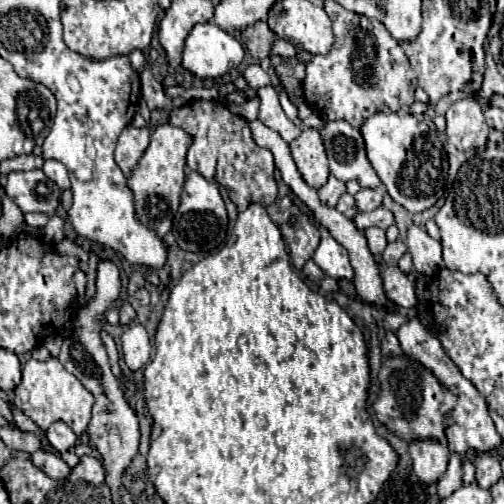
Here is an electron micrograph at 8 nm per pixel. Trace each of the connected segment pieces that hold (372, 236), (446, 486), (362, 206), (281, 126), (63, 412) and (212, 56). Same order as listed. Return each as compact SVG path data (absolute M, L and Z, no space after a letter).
M366 228L362 230L362 234L368 240L368 248L372 254L382 254L382 250L386 248L386 232L382 228Z
M452 454L450 462L448 462L448 470L446 474L438 480L438 496L444 500L448 498L454 490L458 490L462 486L462 462L460 462L460 454Z
M383 184L374 189L360 188L358 194L354 196L358 210L360 210L360 212L370 212L370 210L378 208L378 206L382 204L383 197L386 193L386 188Z
M266 86L266 88L260 88L258 90L258 98L260 98L260 110L258 110L258 120L262 124L266 124L268 128L276 130L286 142L292 142L294 138L300 136L300 128L286 118L282 106L280 106L280 100L278 100L278 94L272 86Z
M48 358L44 362L40 360L28 360L22 366L22 382L14 390L16 398L14 404L24 410L26 416L30 416L42 430L46 430L52 422L62 420L68 424L76 436L86 434L88 422L90 422L90 410L94 404L94 396L82 386L82 382L66 372L66 368L58 362L58 358Z
M204 22L204 24L196 24L192 28L192 32L190 32L190 36L186 38L182 66L188 72L192 72L196 78L202 78L202 80L210 78L210 80L214 80L214 78L224 76L228 70L238 68L242 58L244 58L244 48L234 36L230 36L228 32L224 32L222 28L218 28L212 22Z

